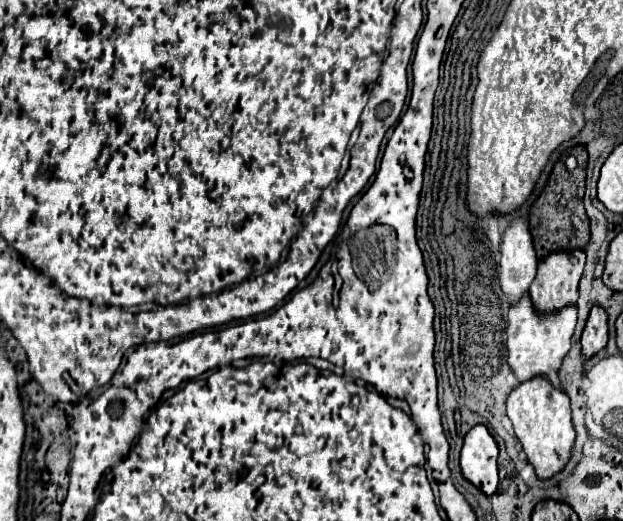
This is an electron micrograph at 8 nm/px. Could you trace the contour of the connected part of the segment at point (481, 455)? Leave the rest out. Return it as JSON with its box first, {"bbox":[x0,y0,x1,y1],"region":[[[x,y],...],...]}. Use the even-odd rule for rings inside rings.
{"bbox":[460,424,498,496],"region":[[[478,424],[464,436],[460,466],[466,480],[492,496],[498,486],[498,444],[486,426]]]}

